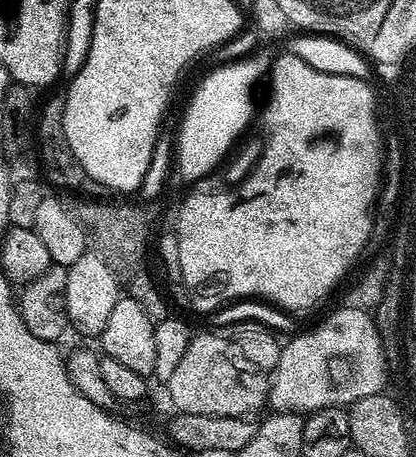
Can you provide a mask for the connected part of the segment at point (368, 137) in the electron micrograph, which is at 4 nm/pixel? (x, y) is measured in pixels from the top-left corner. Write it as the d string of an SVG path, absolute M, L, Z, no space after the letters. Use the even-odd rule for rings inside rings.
M291 52L282 53L282 57L272 58L267 74L269 106L265 113L269 116L269 138L261 149L261 158L254 163L253 169L251 165L245 176L234 184L237 185L234 189L225 189L222 193L193 193L182 203L181 210L177 213L177 265L181 268L181 277L185 280L186 287L201 301L236 303L242 299L260 299L285 311L309 309L312 305L319 304L344 279L345 272L356 263L357 256L364 251L365 244L373 233L375 202L383 181L383 136L377 129L379 109L376 104L373 106L370 82L357 75L344 77L324 74Z

